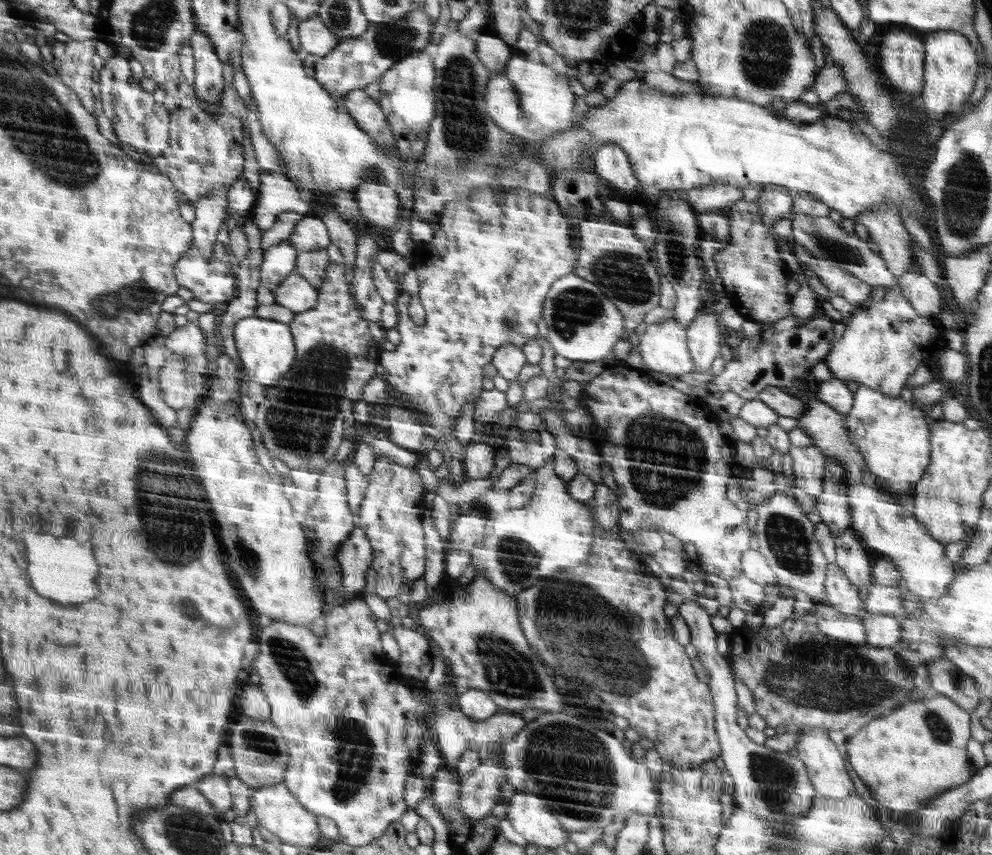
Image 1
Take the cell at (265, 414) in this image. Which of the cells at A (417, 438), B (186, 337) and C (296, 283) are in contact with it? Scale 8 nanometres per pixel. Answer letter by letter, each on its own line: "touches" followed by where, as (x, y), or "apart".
A: apart
B: apart
C: touches (311, 307)

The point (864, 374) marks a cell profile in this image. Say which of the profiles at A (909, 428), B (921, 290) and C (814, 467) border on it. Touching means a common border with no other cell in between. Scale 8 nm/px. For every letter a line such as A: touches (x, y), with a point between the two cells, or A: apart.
A: touches (879, 391)
B: touches (913, 306)
C: apart

